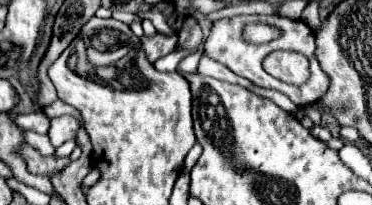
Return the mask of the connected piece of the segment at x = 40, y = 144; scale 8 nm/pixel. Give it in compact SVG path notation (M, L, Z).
M25 130L25 138L27 138L29 146L33 146L33 148L35 148L37 152L41 152L43 156L53 156L53 154L55 154L55 148L51 146L51 142L49 142L47 136L41 136L41 134L37 134L37 132Z

